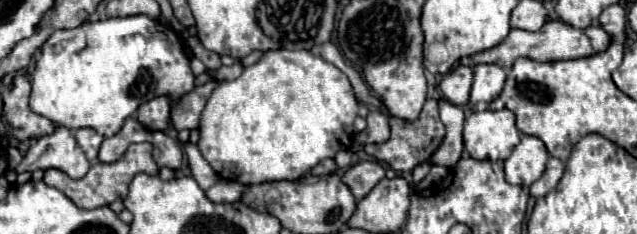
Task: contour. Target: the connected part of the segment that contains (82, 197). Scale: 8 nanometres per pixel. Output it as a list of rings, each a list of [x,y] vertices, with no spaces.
[[[137,143],[137,145],[129,145],[129,149],[123,153],[121,159],[113,161],[113,163],[95,163],[85,177],[81,179],[71,179],[69,175],[65,175],[59,169],[47,169],[43,175],[43,183],[47,183],[49,187],[59,189],[61,193],[65,193],[77,207],[81,209],[97,209],[103,205],[113,203],[115,199],[125,199],[127,195],[127,187],[131,183],[131,179],[137,173],[147,173],[147,175],[157,175],[157,165],[151,157],[151,145],[149,143]]]

